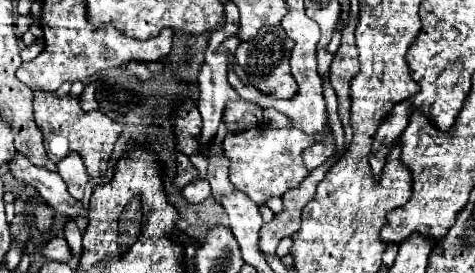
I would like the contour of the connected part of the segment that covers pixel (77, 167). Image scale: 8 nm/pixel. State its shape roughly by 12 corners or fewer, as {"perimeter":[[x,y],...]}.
{"perimeter":[[69,153],[57,173],[75,199],[83,199],[87,173],[81,157]]}

